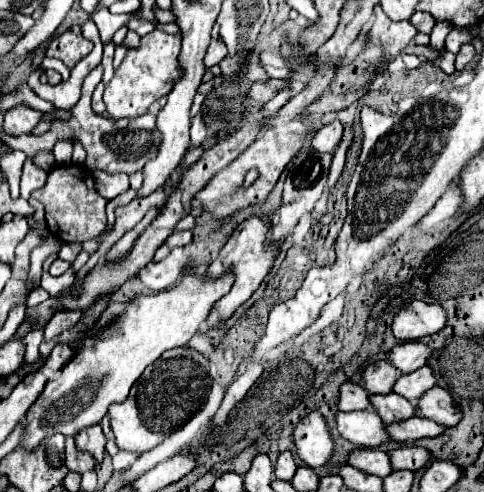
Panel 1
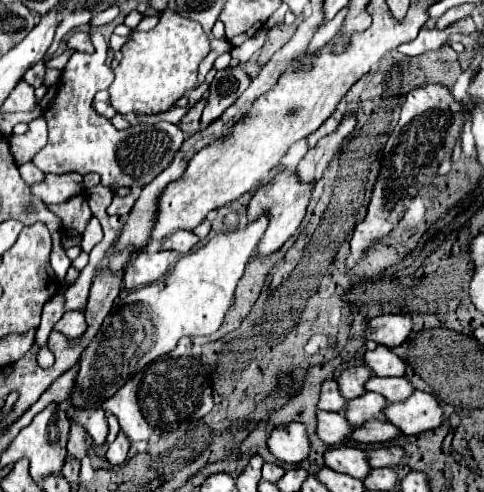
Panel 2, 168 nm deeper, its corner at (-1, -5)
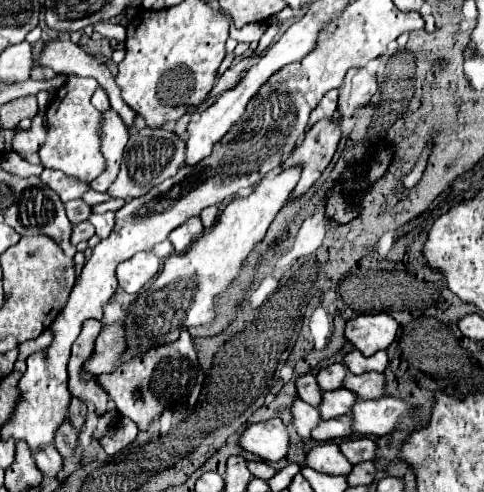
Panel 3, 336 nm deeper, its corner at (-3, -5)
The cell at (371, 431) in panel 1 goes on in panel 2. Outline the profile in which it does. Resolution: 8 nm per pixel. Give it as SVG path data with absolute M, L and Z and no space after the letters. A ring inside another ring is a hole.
M318 411L316 413L318 425L316 425L316 435L328 443L328 445L338 445L342 443L348 433L352 431L350 423L344 419L342 413L328 413L328 411Z

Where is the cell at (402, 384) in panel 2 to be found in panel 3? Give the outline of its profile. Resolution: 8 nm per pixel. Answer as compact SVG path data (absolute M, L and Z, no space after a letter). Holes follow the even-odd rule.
M372 371L362 375L350 373L350 377L346 377L344 381L344 387L358 393L360 399L382 399L388 395L386 377L382 373L372 373Z

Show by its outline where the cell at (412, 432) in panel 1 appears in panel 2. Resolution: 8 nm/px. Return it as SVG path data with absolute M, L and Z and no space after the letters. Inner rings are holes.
M376 419L376 421L368 421L368 425L354 427L352 437L348 439L358 441L358 443L384 443L396 437L400 437L400 431L392 423Z

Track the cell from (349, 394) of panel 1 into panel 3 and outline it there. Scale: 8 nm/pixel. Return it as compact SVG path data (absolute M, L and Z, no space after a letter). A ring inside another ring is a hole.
M312 373L302 375L302 377L296 381L296 389L298 389L300 399L302 399L302 401L306 401L308 405L318 407L318 405L322 403L322 389L318 387L316 375L312 375Z

